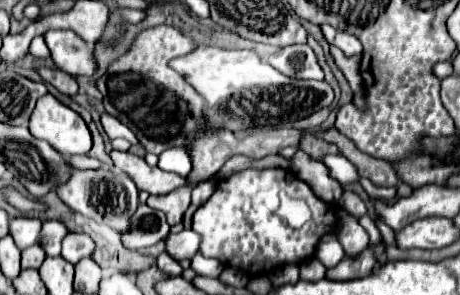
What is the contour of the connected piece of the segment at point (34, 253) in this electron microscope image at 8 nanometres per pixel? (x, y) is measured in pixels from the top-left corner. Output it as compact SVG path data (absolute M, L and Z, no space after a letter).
M34 244L34 246L28 246L26 250L22 250L22 268L38 268L38 264L42 264L42 258L44 258L44 250L40 244Z

